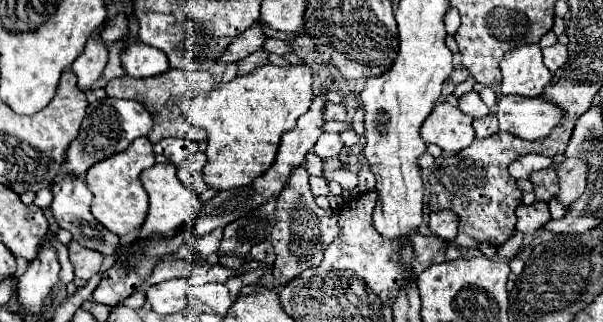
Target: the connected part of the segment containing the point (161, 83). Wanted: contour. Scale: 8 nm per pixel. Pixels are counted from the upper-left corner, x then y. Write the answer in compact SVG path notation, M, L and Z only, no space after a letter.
M169 69L161 75L155 75L155 77L143 77L143 79L137 79L137 77L117 77L117 79L111 79L105 87L107 95L109 97L117 97L117 99L135 99L139 103L143 103L143 107L151 113L153 117L153 129L151 133L147 135L151 143L157 143L165 137L183 137L183 139L189 139L189 141L195 141L195 143L203 143L207 139L207 133L205 129L201 127L195 127L191 125L191 121L187 121L187 117L183 117L183 111L181 111L181 103L195 97L195 95L203 95L203 93L209 93L213 89L213 77L211 73L207 71L183 71L183 69Z

